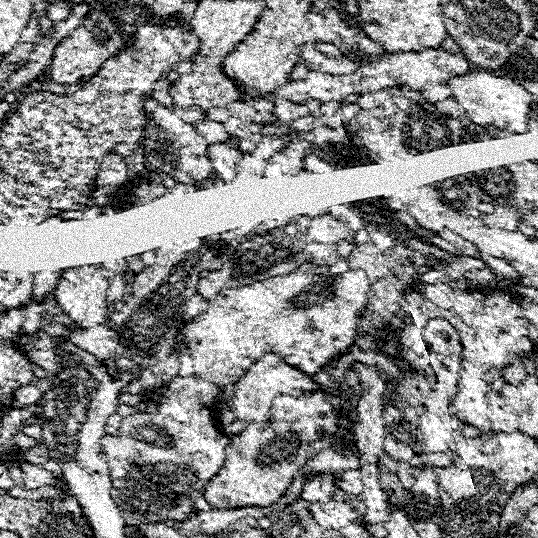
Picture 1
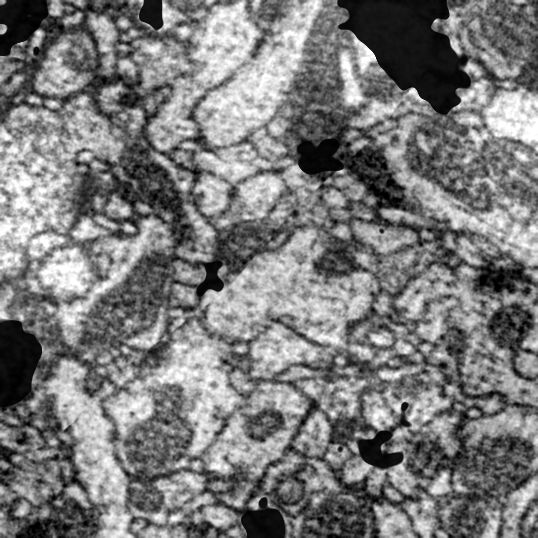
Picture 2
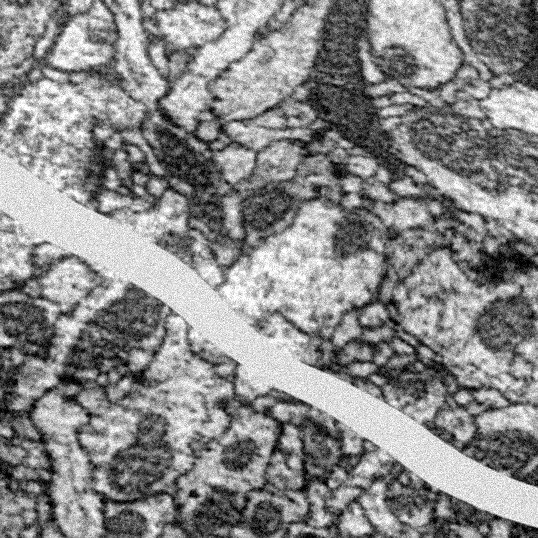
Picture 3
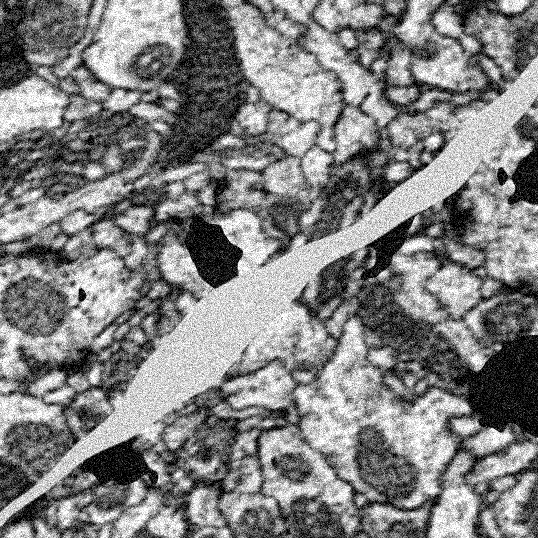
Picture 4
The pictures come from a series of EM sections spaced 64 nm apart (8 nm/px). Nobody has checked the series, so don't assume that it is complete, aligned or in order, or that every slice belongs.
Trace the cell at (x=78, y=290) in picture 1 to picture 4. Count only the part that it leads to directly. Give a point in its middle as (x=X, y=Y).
(x=453, y=285)

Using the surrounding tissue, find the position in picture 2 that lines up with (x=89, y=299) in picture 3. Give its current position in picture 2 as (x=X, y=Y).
(x=89, y=292)

